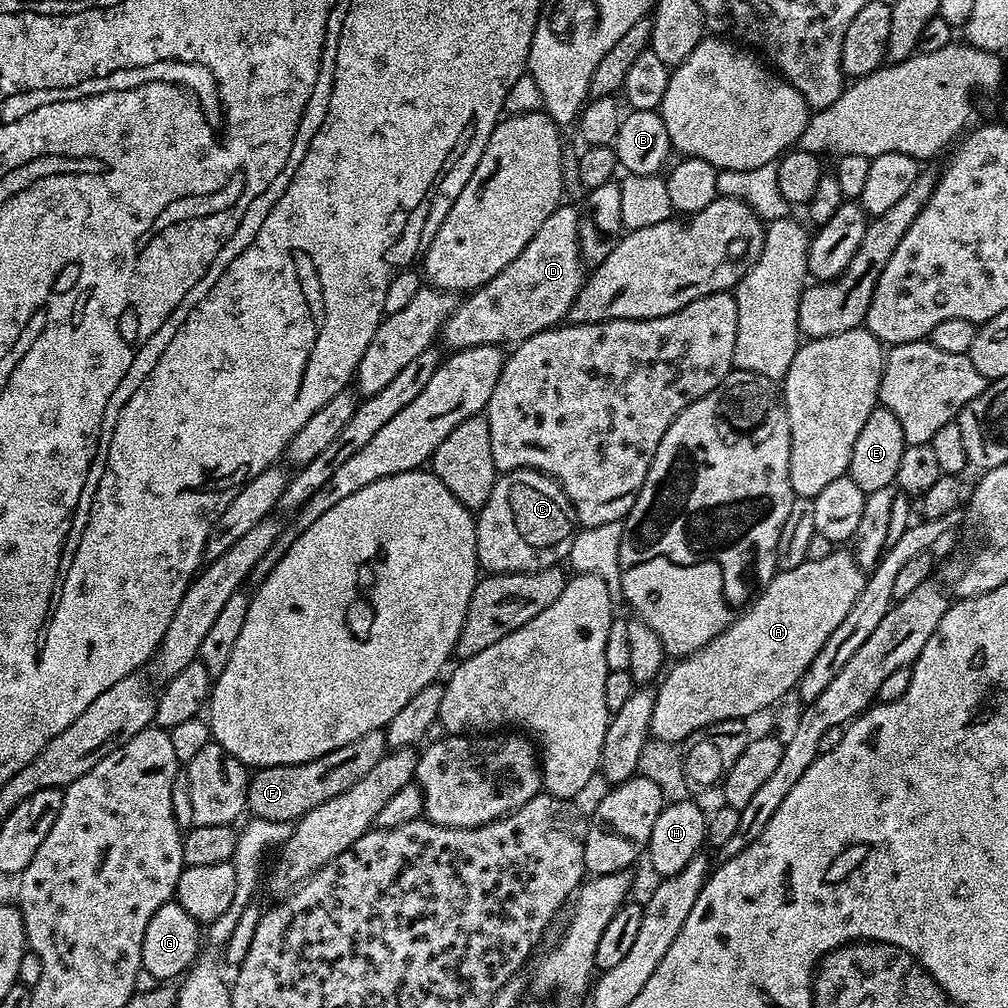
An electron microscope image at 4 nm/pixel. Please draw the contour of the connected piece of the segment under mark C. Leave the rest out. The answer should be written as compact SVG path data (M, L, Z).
M520 468L516 472L505 472L497 479L494 490L490 494L488 501L478 510L475 517L476 522L476 562L485 573L495 574L498 572L540 572L543 568L551 568L559 565L569 555L572 540L578 531L576 517L572 511L572 503L568 500L568 495L562 490L562 486L555 478L546 475L544 472L535 472L529 468Z

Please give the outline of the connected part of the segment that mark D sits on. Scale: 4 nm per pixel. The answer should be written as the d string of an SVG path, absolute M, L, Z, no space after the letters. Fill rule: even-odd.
M561 206L542 222L538 234L526 242L526 250L506 266L490 282L486 282L475 292L467 293L457 303L456 309L450 314L442 329L443 347L448 350L473 348L474 346L515 346L528 340L534 334L544 332L547 328L555 328L567 317L574 298L578 298L578 290L586 279L586 265L580 258L578 246L578 218L579 211L575 207Z

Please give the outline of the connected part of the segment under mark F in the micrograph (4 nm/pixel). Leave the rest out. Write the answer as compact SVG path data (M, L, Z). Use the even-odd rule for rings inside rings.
M383 731L371 732L310 762L255 769L248 777L247 811L252 812L251 815L258 820L298 821L307 812L314 810L314 806L322 806L322 802L330 802L330 798L338 798L338 794L350 790L350 786L359 782L388 749Z

